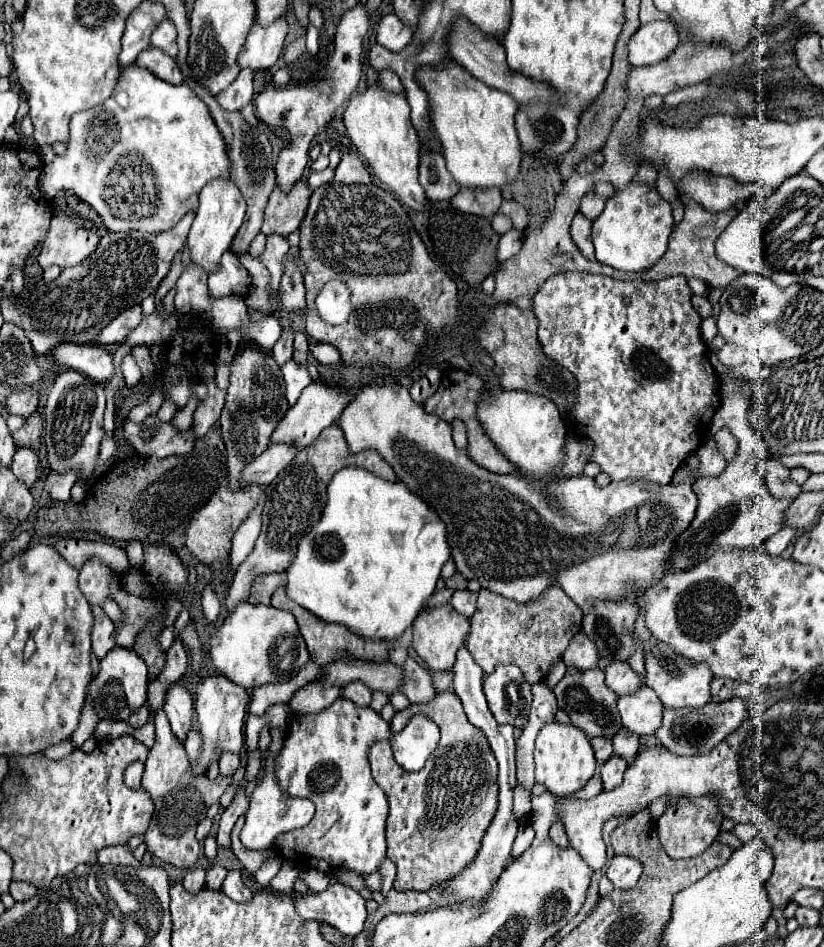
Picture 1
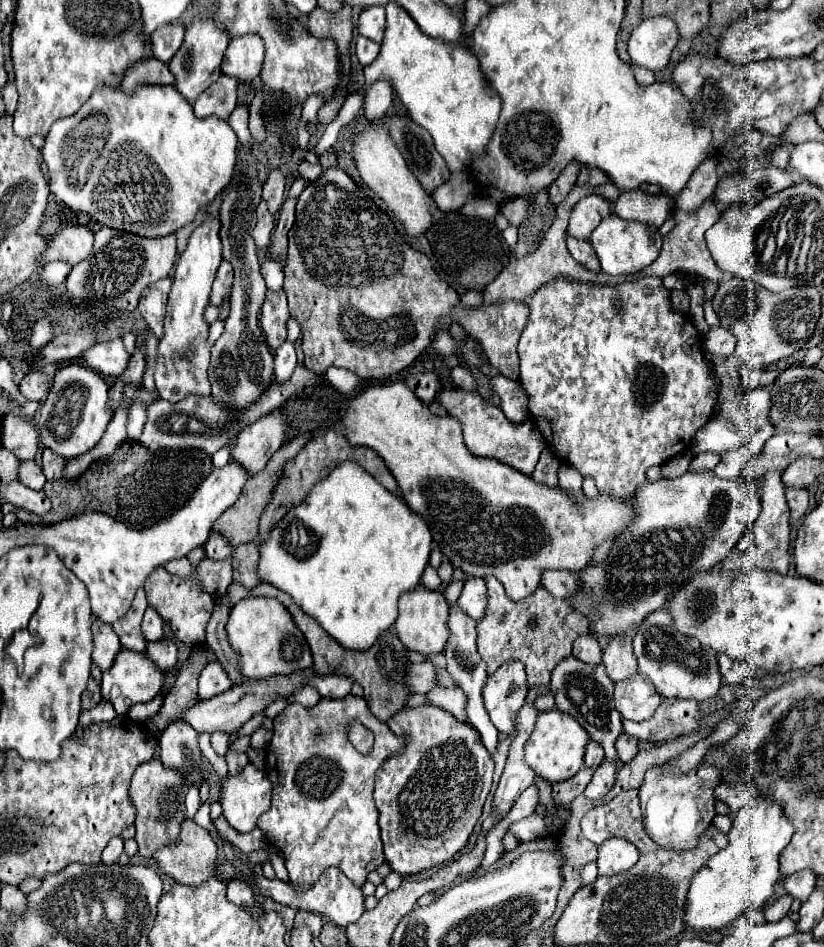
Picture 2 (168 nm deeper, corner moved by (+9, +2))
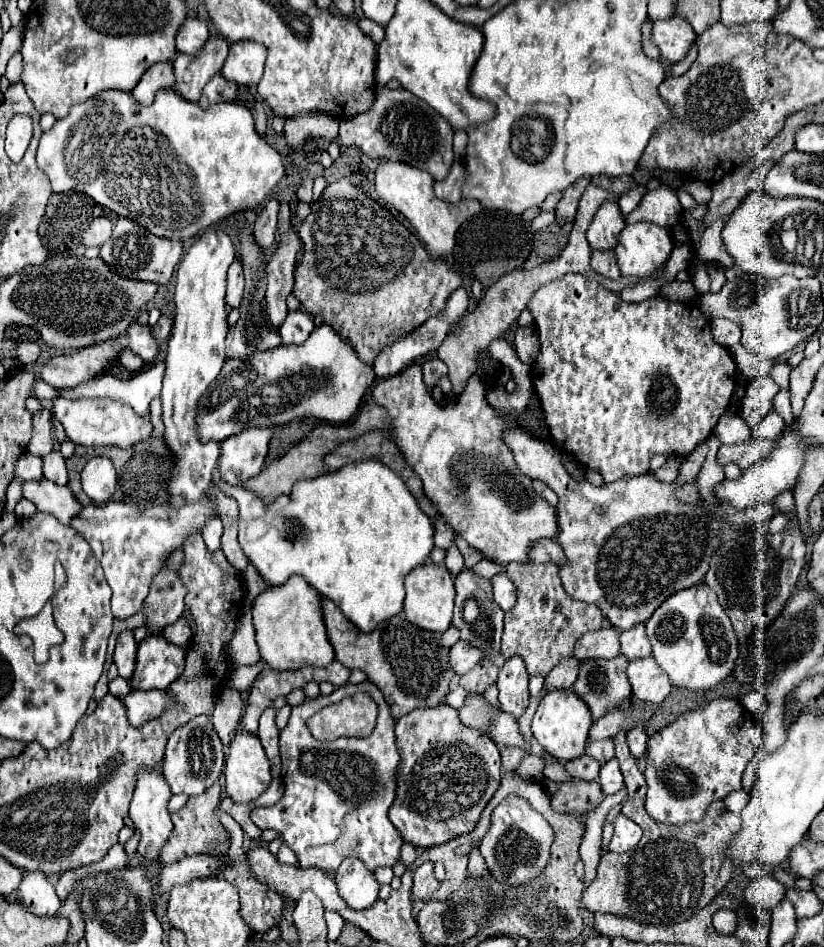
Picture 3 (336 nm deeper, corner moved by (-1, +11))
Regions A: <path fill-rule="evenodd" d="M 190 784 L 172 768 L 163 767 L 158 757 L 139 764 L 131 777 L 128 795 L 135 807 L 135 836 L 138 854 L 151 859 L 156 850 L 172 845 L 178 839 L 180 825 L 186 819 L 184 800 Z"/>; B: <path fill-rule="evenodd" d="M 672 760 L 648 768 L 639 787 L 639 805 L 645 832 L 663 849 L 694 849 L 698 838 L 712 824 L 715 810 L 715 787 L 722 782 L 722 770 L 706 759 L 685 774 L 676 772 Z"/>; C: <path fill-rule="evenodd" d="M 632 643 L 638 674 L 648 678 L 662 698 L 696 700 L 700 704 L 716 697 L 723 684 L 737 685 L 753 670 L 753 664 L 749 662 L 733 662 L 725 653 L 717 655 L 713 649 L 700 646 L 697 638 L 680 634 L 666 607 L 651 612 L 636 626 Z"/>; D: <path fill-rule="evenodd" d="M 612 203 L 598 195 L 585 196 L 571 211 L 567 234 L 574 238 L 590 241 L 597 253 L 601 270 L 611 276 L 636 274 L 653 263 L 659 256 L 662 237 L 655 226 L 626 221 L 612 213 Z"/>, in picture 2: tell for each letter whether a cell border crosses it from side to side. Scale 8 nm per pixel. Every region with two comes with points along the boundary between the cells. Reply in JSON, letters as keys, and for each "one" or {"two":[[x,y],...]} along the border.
{"A":"one","B":"one","C":{"two":[[718,655],[718,668],[723,683]]},"D":{"two":[[611,213],[591,231],[590,240]]}}

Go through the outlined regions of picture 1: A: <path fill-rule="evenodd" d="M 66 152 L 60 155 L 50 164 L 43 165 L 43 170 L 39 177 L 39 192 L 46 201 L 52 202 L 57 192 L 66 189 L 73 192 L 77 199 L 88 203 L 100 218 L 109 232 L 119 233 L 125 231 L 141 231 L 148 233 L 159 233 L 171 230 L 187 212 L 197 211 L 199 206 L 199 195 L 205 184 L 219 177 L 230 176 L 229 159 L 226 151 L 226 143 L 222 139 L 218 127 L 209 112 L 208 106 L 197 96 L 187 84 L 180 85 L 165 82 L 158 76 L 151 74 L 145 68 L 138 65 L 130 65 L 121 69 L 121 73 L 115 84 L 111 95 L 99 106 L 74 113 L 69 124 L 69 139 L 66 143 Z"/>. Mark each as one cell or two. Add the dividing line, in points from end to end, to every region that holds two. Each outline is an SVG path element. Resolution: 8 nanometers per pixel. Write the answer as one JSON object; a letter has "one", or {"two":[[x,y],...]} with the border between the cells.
{"A":"one"}

